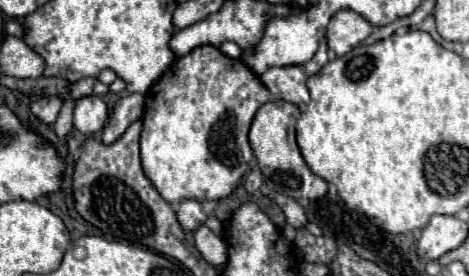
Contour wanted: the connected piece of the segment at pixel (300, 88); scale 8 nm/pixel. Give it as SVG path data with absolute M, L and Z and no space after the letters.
M322 40L312 60L298 66L270 68L266 74L262 74L260 80L276 98L292 102L292 104L308 104L310 92L306 88L306 80L328 62L326 52L328 52L328 46L326 46L326 40Z

